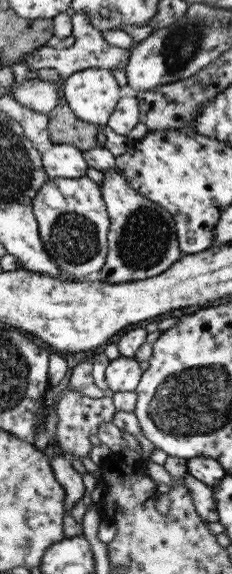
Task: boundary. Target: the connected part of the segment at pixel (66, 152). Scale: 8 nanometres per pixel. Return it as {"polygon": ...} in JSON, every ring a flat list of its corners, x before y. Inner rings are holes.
{"polygon":[[53,144,46,152,41,152,41,160,50,179,80,178,86,176,89,169,83,152,68,144]]}

